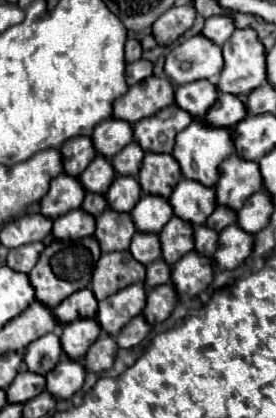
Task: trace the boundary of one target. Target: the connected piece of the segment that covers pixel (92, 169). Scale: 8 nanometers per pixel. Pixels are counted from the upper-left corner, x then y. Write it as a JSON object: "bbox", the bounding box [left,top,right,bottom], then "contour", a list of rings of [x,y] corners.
{"bbox":[79,156,115,194],"contour":[[[95,156],[95,160],[85,168],[85,172],[79,176],[87,192],[101,192],[105,194],[115,180],[115,168],[105,156]]]}

